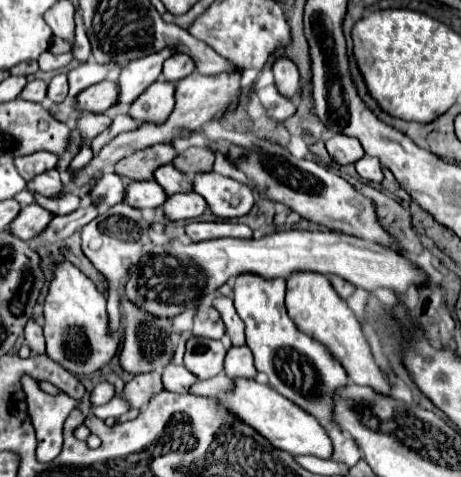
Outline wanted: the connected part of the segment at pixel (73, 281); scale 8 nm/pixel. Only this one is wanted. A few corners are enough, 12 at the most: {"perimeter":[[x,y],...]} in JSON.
{"perimeter":[[73,263],[53,267],[47,355],[91,375],[119,351],[105,297]]}

